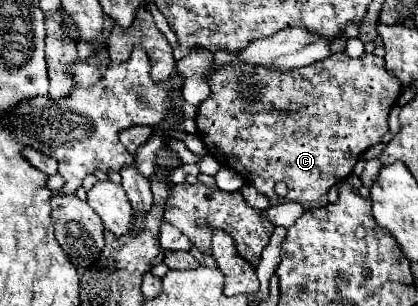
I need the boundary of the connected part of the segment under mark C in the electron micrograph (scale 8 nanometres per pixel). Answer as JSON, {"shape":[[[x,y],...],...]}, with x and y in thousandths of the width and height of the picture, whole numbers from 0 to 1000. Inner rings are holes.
{"shape":[[[809,173],[699,232],[636,232],[636,219],[560,206],[560,219],[522,219],[522,232],[507,232],[498,278],[502,310],[474,343],[469,408],[502,507],[531,533],[569,526],[574,539],[560,552],[584,578],[603,572],[603,585],[589,592],[641,637],[646,670],[713,657],[727,683],[785,670],[785,657],[775,657],[785,618],[842,565],[852,526],[880,480],[909,467],[914,441],[928,435],[928,369],[962,297],[952,258],[923,232],[919,193],[895,173],[871,173],[856,193]],[[665,592],[689,605],[684,644],[660,637],[656,605]]]}

